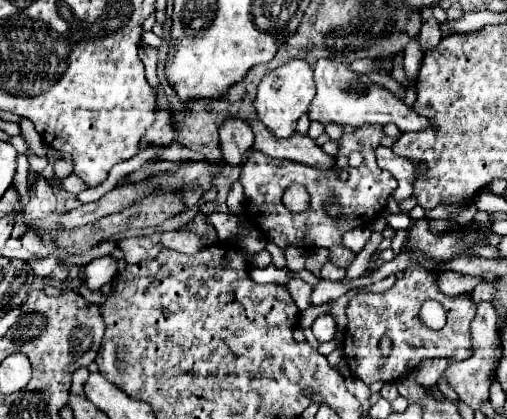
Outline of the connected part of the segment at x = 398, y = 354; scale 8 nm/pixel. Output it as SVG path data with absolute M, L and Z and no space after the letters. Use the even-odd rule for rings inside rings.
M412 264L406 268L402 280L396 280L396 284L382 294L372 292L360 292L360 302L356 302L356 296L350 298L346 306L348 326L346 326L346 338L344 338L344 356L346 362L356 378L360 378L364 384L372 384L376 380L394 382L400 376L410 374L416 364L428 358L446 358L450 362L466 360L472 354L470 348L470 322L476 314L476 306L470 300L470 296L458 296L448 298L436 288L436 272L430 272L422 268L420 264ZM426 300L438 300L446 314L448 322L442 330L430 330L420 322L420 308ZM390 338L394 344L394 358L384 358L380 354L380 340Z

